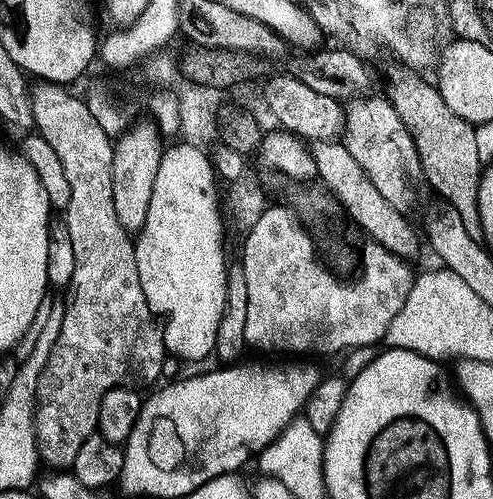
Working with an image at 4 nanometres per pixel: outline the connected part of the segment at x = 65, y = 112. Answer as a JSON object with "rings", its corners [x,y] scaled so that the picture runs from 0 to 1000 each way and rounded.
{"rings":[[[79,162],[61,182],[61,198],[67,200],[65,220],[69,224],[67,259],[83,269],[97,289],[105,289],[105,305],[122,321],[122,333],[130,337],[130,353],[142,371],[142,399],[130,423],[130,451],[138,465],[144,467],[148,511],[152,513],[152,543],[146,549],[144,565],[138,575],[138,603],[134,605],[134,623],[130,641],[124,651],[122,677],[114,683],[112,697],[105,701],[95,735],[89,737],[87,752],[81,754],[77,814],[71,820],[71,882],[75,886],[75,910],[87,928],[95,926],[101,938],[142,938],[148,936],[154,922],[154,906],[162,906],[162,894],[178,874],[195,868],[199,858],[199,836],[203,834],[203,810],[211,794],[223,782],[239,774],[258,770],[280,770],[272,766],[312,766],[318,768],[320,756],[329,749],[329,731],[341,719],[341,703],[333,681],[329,679],[329,653],[316,643],[316,631],[304,623],[300,601],[292,593],[292,577],[284,569],[284,545],[280,543],[280,523],[272,511],[276,493],[268,483],[266,471],[243,449],[235,435],[235,415],[227,401],[227,313],[231,311],[231,285],[227,277],[213,269],[211,259],[203,257],[195,244],[195,232],[187,232],[181,216],[174,214],[172,202],[164,194],[156,196],[150,188],[140,188],[132,170],[114,164]]]}

